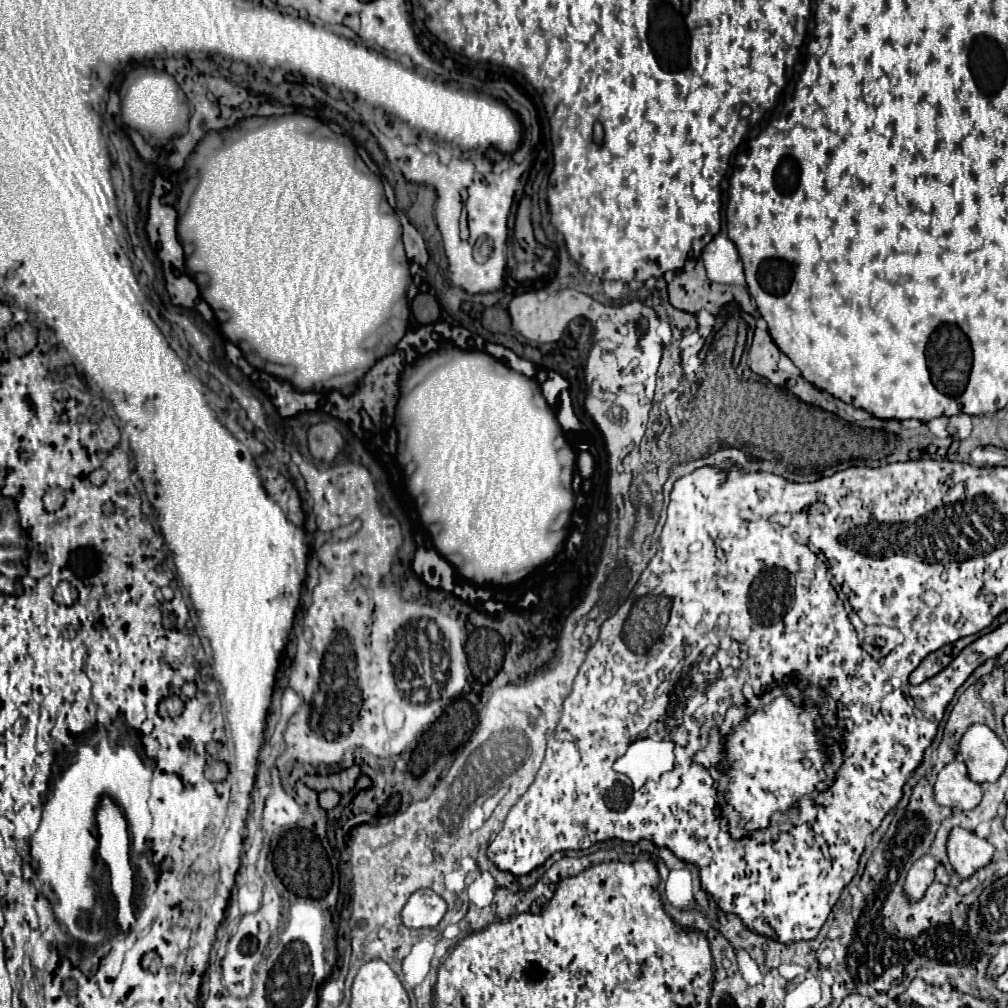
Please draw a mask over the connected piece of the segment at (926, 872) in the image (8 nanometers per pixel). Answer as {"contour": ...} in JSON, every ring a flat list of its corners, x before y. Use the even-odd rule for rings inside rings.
{"contour":[[924,855,920,857,908,871,908,877,904,881,904,893,906,897,916,903,924,897,926,889,930,887,930,883,934,881,934,869,936,869,936,859,932,855]]}

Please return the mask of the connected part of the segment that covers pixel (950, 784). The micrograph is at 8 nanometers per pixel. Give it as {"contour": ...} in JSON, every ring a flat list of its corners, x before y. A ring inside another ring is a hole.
{"contour":[[956,757,944,769,940,769,934,783,934,801,944,807,974,809,980,803,982,789,978,783,968,779,964,761]]}

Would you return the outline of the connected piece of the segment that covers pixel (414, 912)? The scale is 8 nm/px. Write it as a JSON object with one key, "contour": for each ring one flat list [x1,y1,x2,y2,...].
{"contour":[[424,887,408,897,402,909,402,921,410,929,432,929,440,923,444,913,446,901,432,889]]}

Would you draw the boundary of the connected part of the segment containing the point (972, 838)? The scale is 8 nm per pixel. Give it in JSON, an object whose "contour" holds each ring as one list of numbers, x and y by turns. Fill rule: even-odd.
{"contour":[[954,827,946,843,948,859,960,879,974,875,978,869,986,867,994,855,992,843,978,837,974,831]]}

